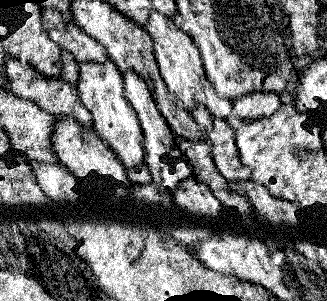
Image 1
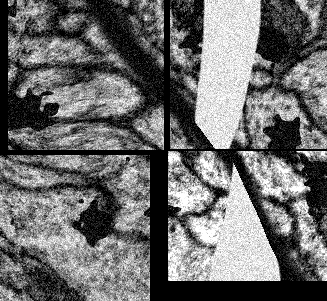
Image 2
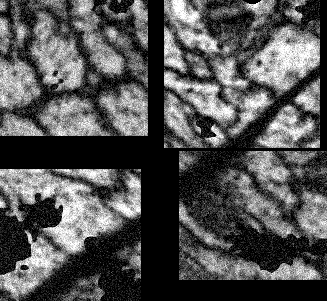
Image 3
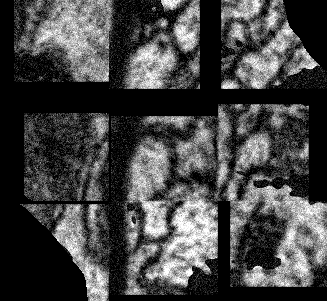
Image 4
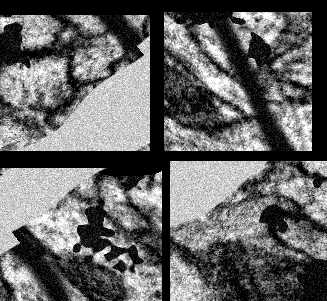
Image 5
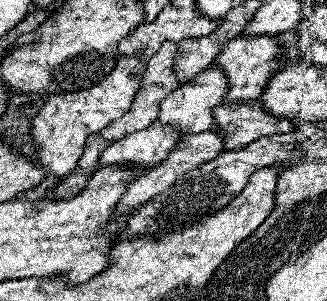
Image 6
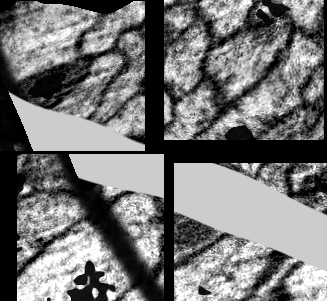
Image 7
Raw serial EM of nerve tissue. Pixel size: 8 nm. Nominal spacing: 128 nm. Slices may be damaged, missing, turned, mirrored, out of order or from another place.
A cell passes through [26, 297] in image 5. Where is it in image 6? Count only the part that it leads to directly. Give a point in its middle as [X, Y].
[189, 111]

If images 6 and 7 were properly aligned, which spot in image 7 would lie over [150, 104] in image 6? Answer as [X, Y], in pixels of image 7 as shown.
[116, 92]

